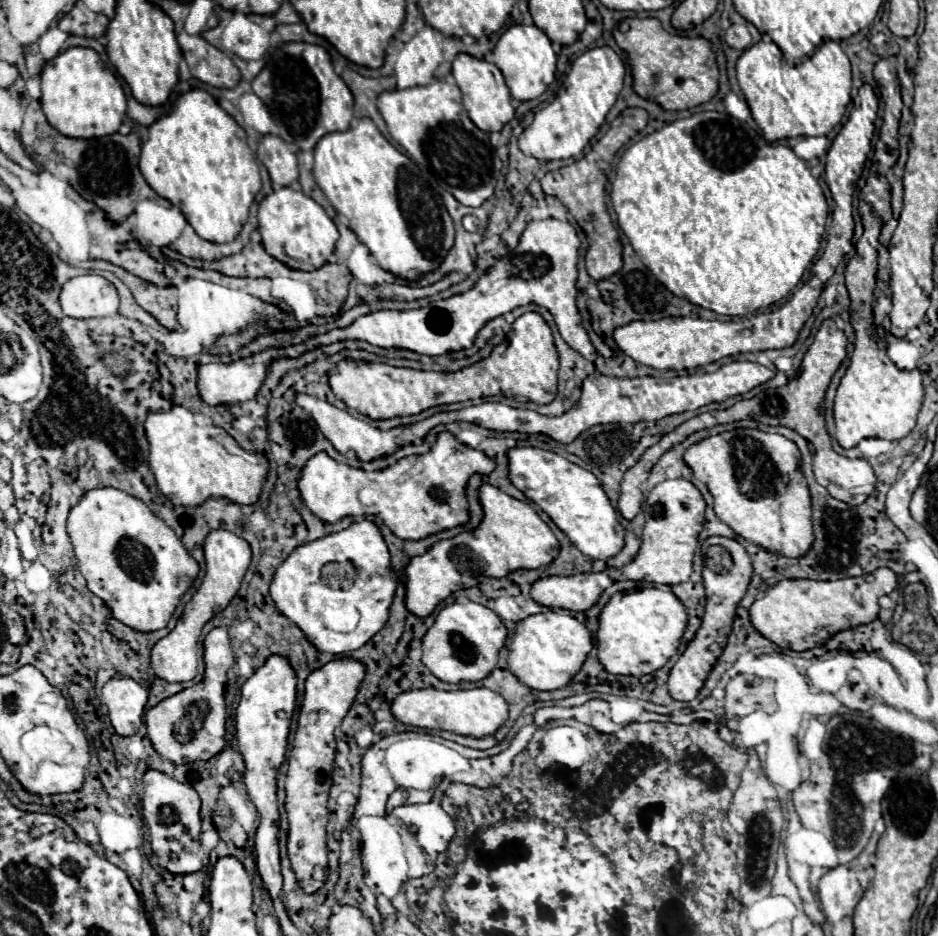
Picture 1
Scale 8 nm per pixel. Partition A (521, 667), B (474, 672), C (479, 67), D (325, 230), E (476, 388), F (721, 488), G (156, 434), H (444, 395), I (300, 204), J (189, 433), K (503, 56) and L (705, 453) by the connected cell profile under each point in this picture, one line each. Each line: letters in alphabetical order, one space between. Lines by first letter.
A
B
C
D I
E H
F L
G J
K

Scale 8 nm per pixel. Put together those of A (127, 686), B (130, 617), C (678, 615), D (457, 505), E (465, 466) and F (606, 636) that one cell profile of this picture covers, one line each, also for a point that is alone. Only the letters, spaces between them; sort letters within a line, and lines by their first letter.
A
B
C F
D E

